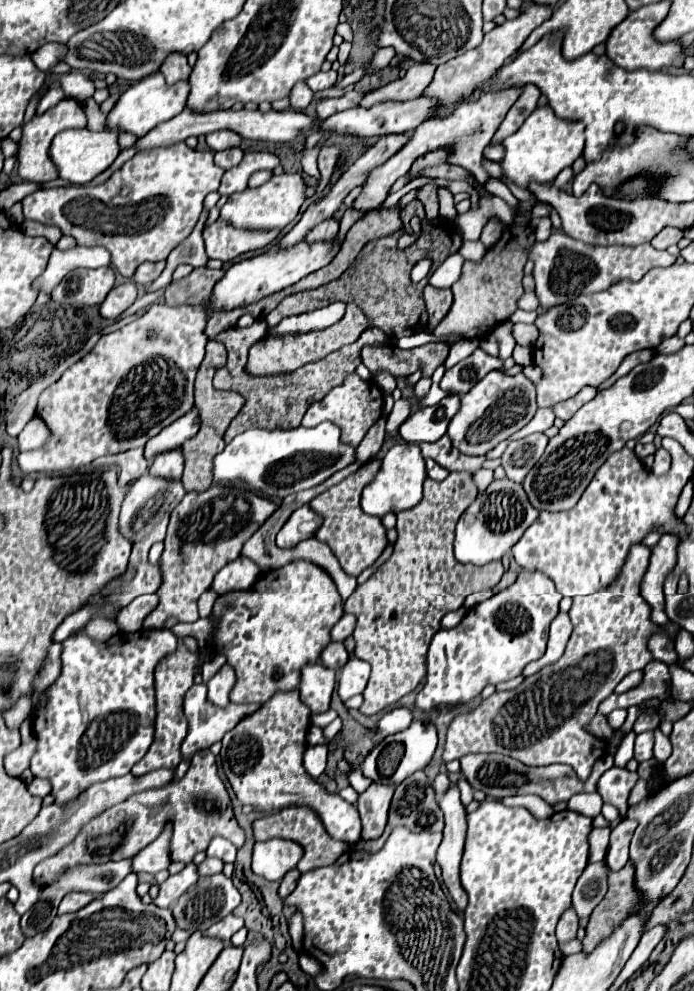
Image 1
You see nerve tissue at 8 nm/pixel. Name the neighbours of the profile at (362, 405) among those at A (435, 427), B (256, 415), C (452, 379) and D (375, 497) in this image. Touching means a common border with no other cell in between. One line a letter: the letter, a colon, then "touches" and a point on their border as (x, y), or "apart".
A: apart
B: touches (324, 397)
C: apart
D: apart

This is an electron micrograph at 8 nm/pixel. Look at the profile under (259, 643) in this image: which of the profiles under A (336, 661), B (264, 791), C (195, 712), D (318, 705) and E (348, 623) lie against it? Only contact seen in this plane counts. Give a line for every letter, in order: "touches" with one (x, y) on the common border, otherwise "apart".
A: touches (323, 650)
B: touches (279, 692)
C: touches (244, 703)
D: touches (300, 671)
E: touches (333, 626)

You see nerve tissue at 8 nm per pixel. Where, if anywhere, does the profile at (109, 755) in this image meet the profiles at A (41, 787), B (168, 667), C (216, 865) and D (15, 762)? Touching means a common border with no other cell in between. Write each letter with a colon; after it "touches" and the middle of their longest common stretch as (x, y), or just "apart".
A: touches (46, 780)
B: touches (154, 704)
C: apart
D: touches (33, 752)

